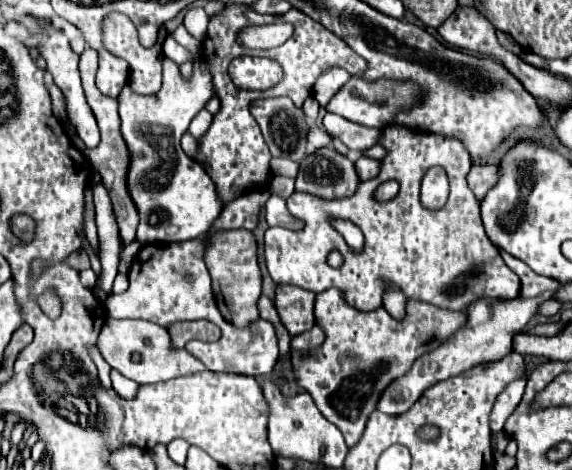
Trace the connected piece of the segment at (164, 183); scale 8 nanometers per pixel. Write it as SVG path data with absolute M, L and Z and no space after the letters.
M164 57L162 66L162 86L157 94L140 95L125 83L117 97L121 131L127 147L131 147L129 185L141 217L137 231L139 243L195 239L207 233L223 211L223 201L217 195L215 183L197 161L189 161L179 143L187 127L195 141L199 141L213 123L213 115L205 109L207 101L215 95L209 65L205 61L195 61L190 79L184 79L178 65L167 57Z

